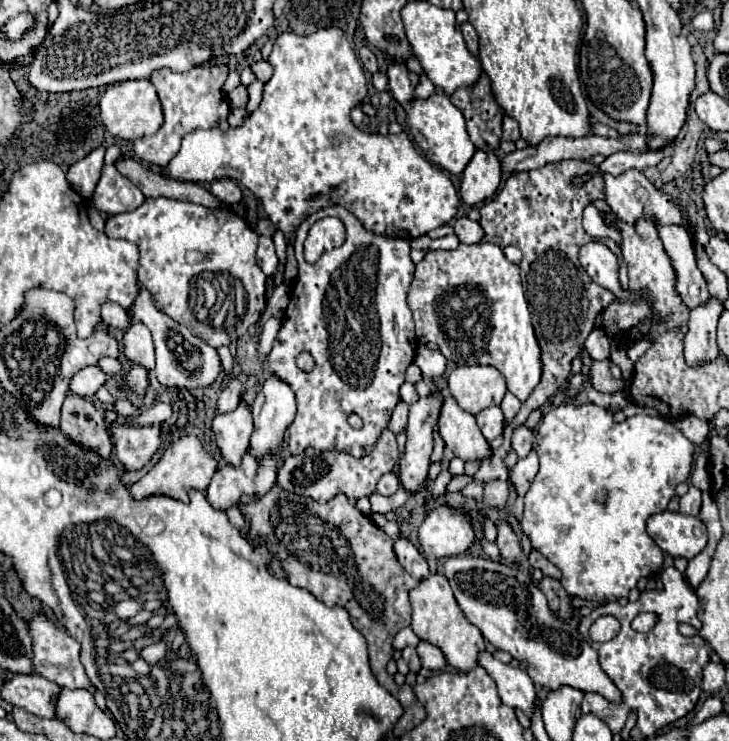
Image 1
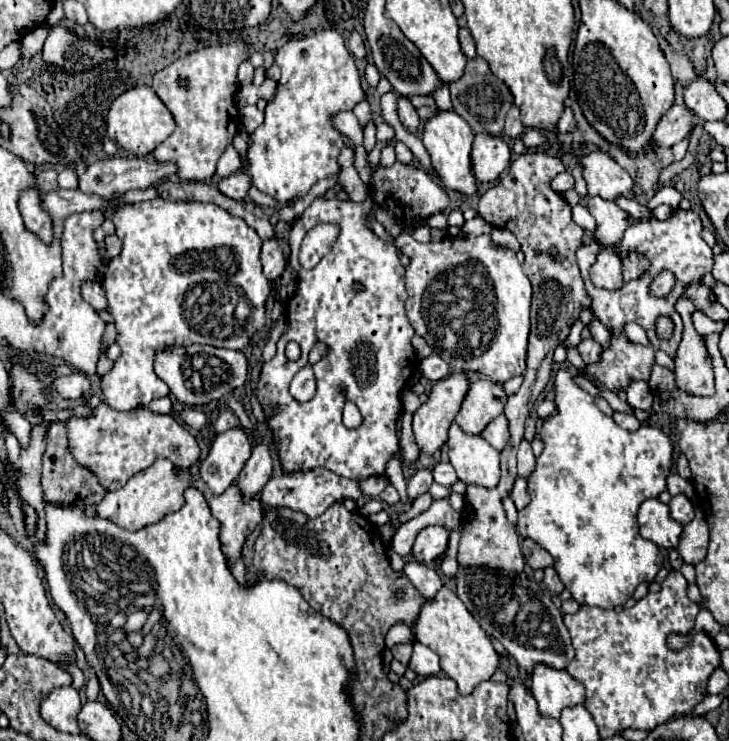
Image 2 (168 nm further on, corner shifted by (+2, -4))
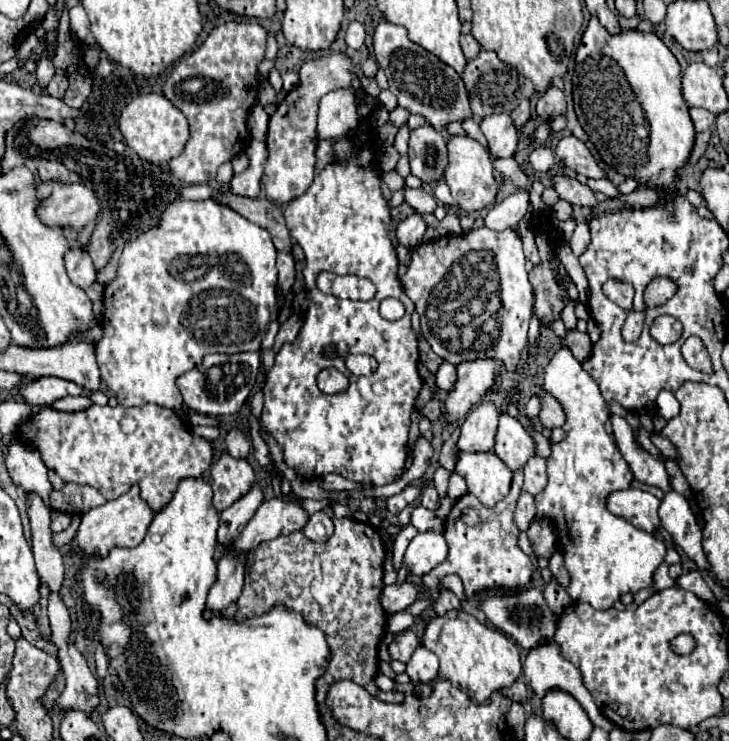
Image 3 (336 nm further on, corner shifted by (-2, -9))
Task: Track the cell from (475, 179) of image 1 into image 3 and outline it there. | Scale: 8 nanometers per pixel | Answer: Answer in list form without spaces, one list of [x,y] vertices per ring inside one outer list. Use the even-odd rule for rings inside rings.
[[[494,114],[480,122],[480,130],[488,140],[488,154],[496,158],[512,158],[518,146],[518,132],[510,114]]]

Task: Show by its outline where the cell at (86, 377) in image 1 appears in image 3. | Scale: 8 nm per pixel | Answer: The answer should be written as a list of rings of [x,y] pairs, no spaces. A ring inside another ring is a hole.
[[[54,376],[26,380],[24,384],[20,384],[20,392],[22,392],[22,398],[32,406],[50,406],[60,398],[84,394],[84,390],[74,382],[64,378],[54,378]]]

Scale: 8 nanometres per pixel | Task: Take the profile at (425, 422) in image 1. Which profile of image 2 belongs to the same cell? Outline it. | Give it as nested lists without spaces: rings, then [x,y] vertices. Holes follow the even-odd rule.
[[[464,371],[452,373],[432,387],[430,399],[424,405],[420,405],[420,409],[414,413],[414,435],[420,451],[432,453],[444,445],[444,441],[448,439],[448,429],[460,411],[460,405],[468,393],[468,387],[470,387],[470,377]]]

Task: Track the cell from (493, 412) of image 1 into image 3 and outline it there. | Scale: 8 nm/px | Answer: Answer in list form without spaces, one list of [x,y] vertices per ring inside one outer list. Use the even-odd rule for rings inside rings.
[[[502,414],[500,418],[494,452],[510,470],[522,468],[528,462],[528,458],[536,454],[532,438],[522,428],[522,424],[510,414]]]

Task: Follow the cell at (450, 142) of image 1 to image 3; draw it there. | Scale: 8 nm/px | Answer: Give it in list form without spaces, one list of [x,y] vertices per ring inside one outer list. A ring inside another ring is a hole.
[[[452,136],[448,140],[446,148],[448,148],[448,166],[444,170],[444,180],[450,186],[450,192],[452,192],[452,198],[456,200],[456,204],[466,212],[476,212],[476,210],[482,210],[484,206],[492,204],[498,188],[496,188],[496,180],[492,174],[494,168],[492,168],[486,148],[470,136]]]

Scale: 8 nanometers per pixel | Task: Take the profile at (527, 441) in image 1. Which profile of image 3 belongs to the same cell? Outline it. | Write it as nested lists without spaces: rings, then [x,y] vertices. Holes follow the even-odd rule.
[[[532,456],[524,466],[524,490],[532,496],[540,494],[546,486],[546,460]]]

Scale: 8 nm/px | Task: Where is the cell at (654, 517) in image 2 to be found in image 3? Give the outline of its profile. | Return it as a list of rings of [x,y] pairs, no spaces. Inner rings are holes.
[[[638,488],[620,490],[608,496],[608,510],[624,516],[628,522],[632,522],[636,528],[648,534],[656,534],[656,530],[660,528],[658,508],[660,500],[650,492]]]

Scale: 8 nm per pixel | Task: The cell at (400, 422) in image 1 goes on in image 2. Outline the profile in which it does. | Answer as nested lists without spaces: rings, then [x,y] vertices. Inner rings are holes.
[[[404,413],[402,417],[402,433],[400,433],[400,447],[404,455],[404,463],[414,463],[420,455],[416,439],[412,437],[412,413]]]

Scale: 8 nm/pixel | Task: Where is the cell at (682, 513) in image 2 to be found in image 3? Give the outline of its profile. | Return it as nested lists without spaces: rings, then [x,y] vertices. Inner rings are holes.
[[[668,492],[660,504],[660,522],[662,528],[668,530],[676,542],[700,570],[708,570],[708,560],[702,552],[700,528],[694,512],[690,510],[688,500],[678,492]]]

